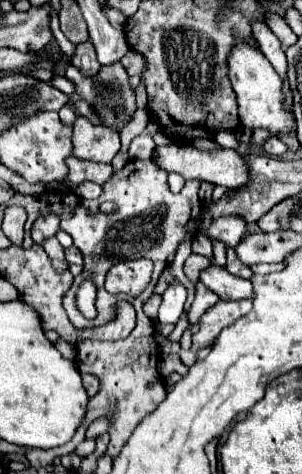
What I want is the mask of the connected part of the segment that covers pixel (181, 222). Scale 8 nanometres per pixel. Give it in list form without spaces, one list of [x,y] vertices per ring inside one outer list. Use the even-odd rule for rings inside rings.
[[[130,160],[122,170],[118,170],[104,186],[102,194],[96,200],[86,200],[76,194],[70,196],[60,196],[60,228],[68,232],[74,240],[74,246],[84,254],[84,274],[74,280],[72,288],[64,296],[64,308],[68,312],[68,318],[76,328],[86,328],[86,326],[100,326],[108,320],[114,318],[114,306],[118,300],[126,298],[130,302],[140,300],[132,296],[114,296],[106,292],[104,288],[104,278],[106,272],[122,260],[136,260],[136,258],[150,258],[154,262],[154,272],[152,272],[152,284],[146,288],[146,298],[144,302],[154,294],[156,282],[162,274],[162,270],[174,260],[176,246],[180,240],[192,236],[192,220],[196,220],[198,212],[202,210],[202,202],[198,198],[198,180],[188,180],[186,186],[174,194],[170,192],[168,186],[168,172],[160,170],[152,160]],[[72,198],[72,202],[68,200]],[[70,202],[70,204],[68,204]],[[102,202],[114,202],[116,210],[112,214],[102,212],[98,206]],[[92,278],[98,290],[96,296],[96,310],[98,316],[94,320],[86,320],[84,314],[76,306],[76,292],[84,280]]]

